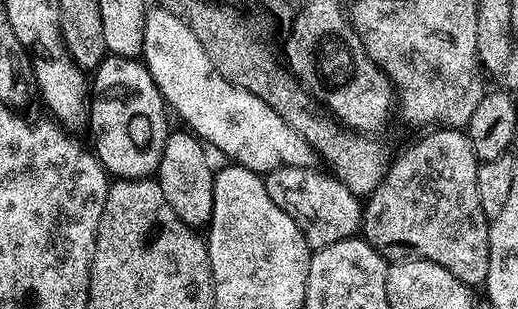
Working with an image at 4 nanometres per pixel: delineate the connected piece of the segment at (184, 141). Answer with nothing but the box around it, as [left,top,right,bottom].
[157,131,215,231]

